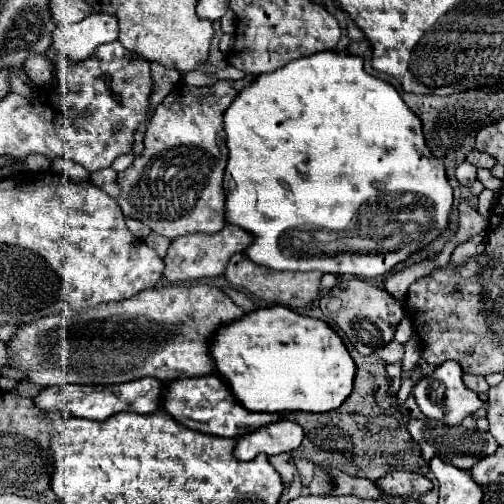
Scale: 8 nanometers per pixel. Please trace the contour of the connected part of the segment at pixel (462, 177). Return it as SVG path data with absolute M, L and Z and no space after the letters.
M464 161L457 167L455 176L461 185L469 186L476 180L476 172L477 168L474 165Z

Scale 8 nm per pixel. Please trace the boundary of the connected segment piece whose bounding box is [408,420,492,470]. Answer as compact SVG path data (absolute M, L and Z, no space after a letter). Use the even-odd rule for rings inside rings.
M410 420L408 432L422 448L422 458L430 462L434 456L442 456L442 460L448 460L448 464L470 470L482 456L490 456L490 440L486 450L482 452L478 446L480 430L468 430L464 426L444 426L436 432L436 428L430 428L428 420ZM442 432L450 432L444 434Z

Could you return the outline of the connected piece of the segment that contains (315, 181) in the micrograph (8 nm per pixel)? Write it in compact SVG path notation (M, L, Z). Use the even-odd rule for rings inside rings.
M322 52L322 54L292 60L290 64L278 68L276 72L264 72L250 86L242 88L236 94L236 98L232 100L232 104L226 108L224 132L226 132L226 148L228 148L228 164L226 164L226 172L224 172L224 184L222 184L224 192L226 192L226 224L236 224L240 228L246 228L246 232L252 232L254 242L244 250L244 254L258 266L266 266L270 270L302 270L302 272L304 270L320 270L320 272L330 272L330 274L352 274L352 276L360 276L360 278L376 278L376 276L390 272L398 262L408 258L412 252L434 242L434 238L438 238L448 226L448 216L452 210L452 188L446 180L442 162L438 158L430 156L430 150L424 144L422 124L420 124L418 116L414 116L414 112L410 112L406 108L404 100L400 98L400 94L396 92L394 86L364 72L364 60L360 56L342 56L342 54L334 54L334 52ZM384 192L404 192L404 194L412 194L418 198L418 200L414 200L414 236L404 238L402 244L398 244L398 242L390 244L390 250L384 250L384 252L382 252L382 246L368 248L368 250L342 248L342 242L334 240L336 232L342 232L350 224L354 224L362 204L376 202L380 198L380 194L384 194Z

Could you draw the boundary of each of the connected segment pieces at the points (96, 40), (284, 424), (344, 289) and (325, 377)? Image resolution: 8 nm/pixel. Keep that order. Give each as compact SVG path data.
M90 14L84 20L76 24L58 24L52 34L52 48L56 50L56 62L60 70L70 70L82 60L88 60L94 50L102 44L114 42L118 38L118 20L114 16L102 16L102 14Z
M276 420L260 426L254 432L238 436L234 442L234 456L238 460L254 460L256 454L284 454L300 446L304 438L302 428L296 422Z
M358 278L340 282L326 296L322 296L320 310L324 312L326 318L330 318L334 322L334 326L338 330L344 332L348 342L364 356L386 346L394 338L394 332L396 332L400 320L406 316L404 304L400 300L392 298L384 288L374 286L366 280L358 280Z
M270 306L258 308L242 318L224 322L210 336L208 352L214 360L218 376L230 386L240 404L250 412L328 412L338 408L352 392L356 366L340 340L340 336L322 320L300 316L290 308Z

